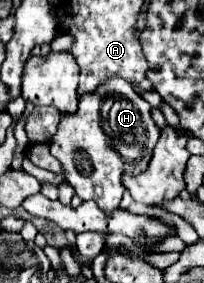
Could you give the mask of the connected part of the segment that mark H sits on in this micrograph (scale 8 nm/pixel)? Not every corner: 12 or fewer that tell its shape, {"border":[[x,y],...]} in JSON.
{"border":[[121,77],[51,139],[81,201],[111,213],[161,129]]}

